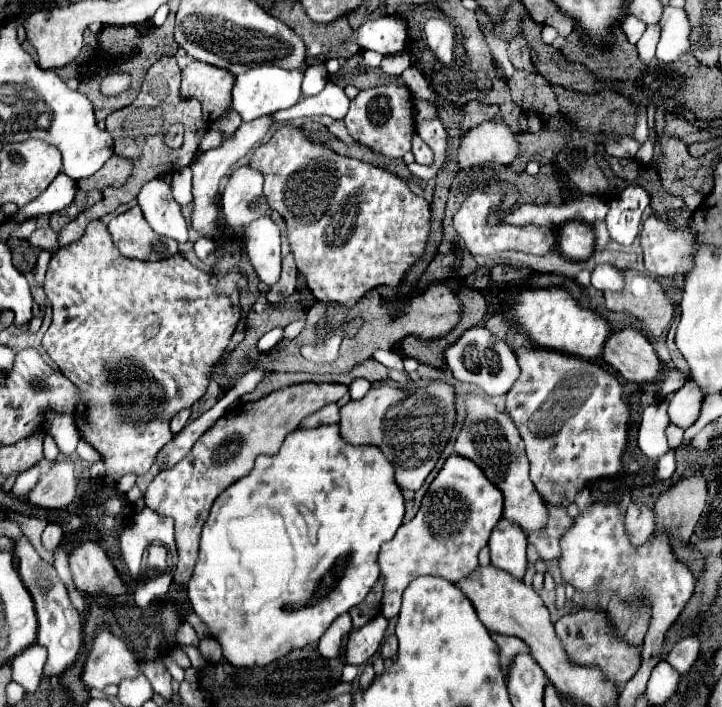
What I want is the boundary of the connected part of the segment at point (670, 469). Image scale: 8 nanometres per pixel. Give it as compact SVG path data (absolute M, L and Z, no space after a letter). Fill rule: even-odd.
M668 450L660 460L658 460L658 470L656 470L656 474L658 474L658 478L670 478L672 474L674 474L674 470L676 470L676 460L674 460L674 450Z

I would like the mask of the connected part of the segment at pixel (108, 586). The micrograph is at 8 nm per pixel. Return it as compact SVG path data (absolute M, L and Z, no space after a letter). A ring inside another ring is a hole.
M92 542L76 548L70 556L70 570L74 576L74 584L80 592L100 594L106 592L110 596L122 596L124 584L108 560L106 552Z

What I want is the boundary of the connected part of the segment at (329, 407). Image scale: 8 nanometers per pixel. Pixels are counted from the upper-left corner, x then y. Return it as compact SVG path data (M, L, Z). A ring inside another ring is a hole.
M326 404L324 408L320 408L318 412L306 416L298 428L316 428L322 424L338 424L340 416L338 416L338 406L336 404Z

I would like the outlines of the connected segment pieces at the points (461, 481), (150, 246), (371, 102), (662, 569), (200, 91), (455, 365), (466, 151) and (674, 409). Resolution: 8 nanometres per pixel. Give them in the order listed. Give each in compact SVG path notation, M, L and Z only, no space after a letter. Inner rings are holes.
M452 454L434 482L430 484L418 514L402 524L396 536L382 544L378 566L380 580L384 582L382 616L394 618L400 612L400 594L404 588L422 574L460 582L478 568L478 552L488 544L488 536L496 522L502 518L502 494L494 488L484 472L470 460ZM444 530L458 530L444 536Z
M138 206L114 216L108 224L108 230L116 248L128 258L158 262L178 252L178 244L174 240L162 238L152 232Z
M376 86L370 90L360 90L358 96L350 102L350 110L344 118L348 134L362 146L368 146L372 152L384 154L388 158L404 158L410 152L410 140L416 132L412 122L412 94L406 86Z
M594 502L588 504L574 524L560 538L560 572L564 582L570 582L582 594L610 592L618 594L624 602L634 594L642 594L644 602L650 606L650 628L644 640L644 660L660 652L666 630L680 616L690 596L694 594L696 578L692 570L668 556L668 536L658 532L648 538L646 544L634 546L628 532L624 530L624 508L618 502Z
M190 62L182 70L182 96L196 98L202 104L204 120L210 124L232 104L232 84L236 76L212 64Z
M474 326L470 330L466 330L454 346L450 346L446 350L446 364L450 368L450 372L454 374L456 380L460 382L468 382L468 384L476 384L480 386L488 396L504 396L514 380L518 378L518 362L516 362L516 354L514 350L508 346L506 340L500 340L496 334L492 334L486 326ZM490 346L494 348L494 352L498 354L498 362L488 362L488 350Z
M488 120L466 132L456 160L460 168L470 168L486 162L512 164L518 156L520 144L516 134L506 124Z
M686 382L670 400L668 416L670 422L682 428L692 426L698 420L700 406L702 406L702 392L694 382Z

